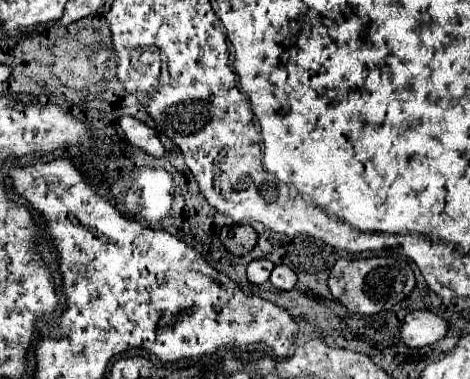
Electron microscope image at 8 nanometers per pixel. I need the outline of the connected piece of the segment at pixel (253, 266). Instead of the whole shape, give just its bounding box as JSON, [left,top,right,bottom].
[247,259,273,285]

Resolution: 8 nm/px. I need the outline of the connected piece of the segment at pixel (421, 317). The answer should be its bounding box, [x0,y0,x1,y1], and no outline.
[399,311,447,347]

